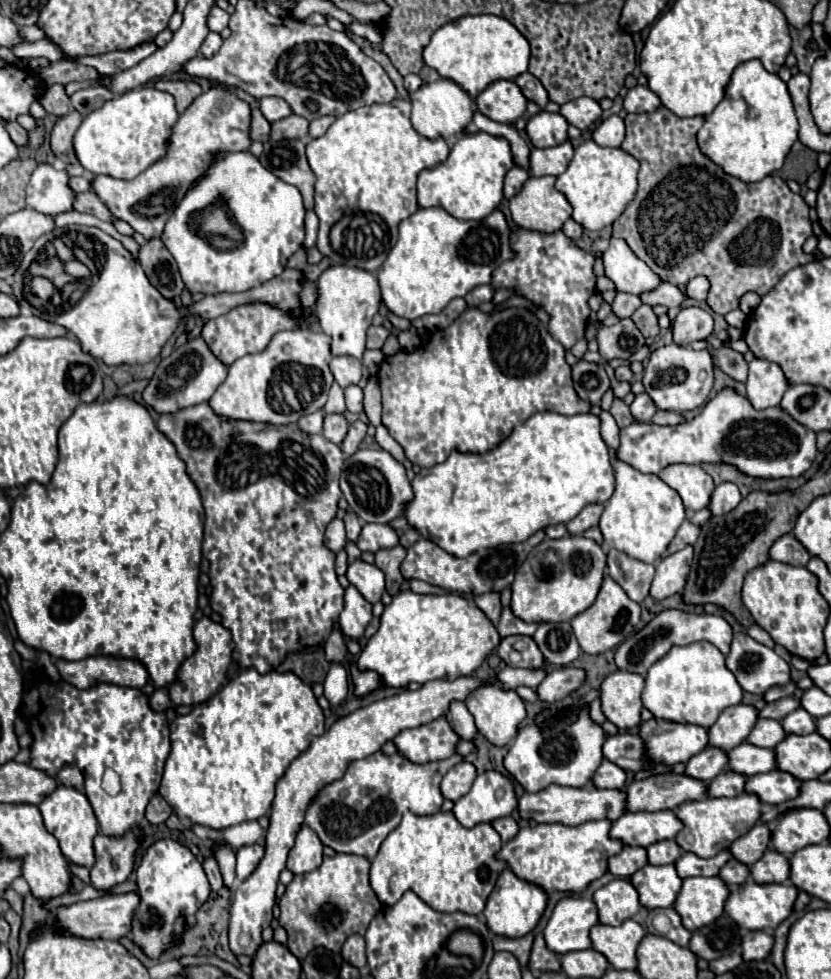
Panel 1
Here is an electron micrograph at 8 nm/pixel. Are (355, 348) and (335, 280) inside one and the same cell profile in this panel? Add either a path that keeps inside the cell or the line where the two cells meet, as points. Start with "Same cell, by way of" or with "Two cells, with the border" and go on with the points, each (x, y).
Same cell, by way of (346, 311)

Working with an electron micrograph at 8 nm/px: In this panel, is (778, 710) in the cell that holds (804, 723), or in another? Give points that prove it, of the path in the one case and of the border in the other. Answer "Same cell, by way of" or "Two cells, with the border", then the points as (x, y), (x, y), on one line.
Two cells, with the border (781, 721), (784, 718), (786, 718), (788, 714), (791, 714), (792, 712), (794, 712), (794, 710), (798, 710), (798, 708), (801, 707)

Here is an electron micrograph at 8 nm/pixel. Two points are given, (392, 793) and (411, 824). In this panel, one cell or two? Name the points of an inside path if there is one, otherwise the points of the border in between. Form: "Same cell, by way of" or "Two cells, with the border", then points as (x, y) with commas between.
Two cells, with the border (371, 861), (376, 857), (382, 842), (388, 837), (388, 834), (398, 827), (405, 811), (410, 811), (418, 816), (427, 816), (441, 812)

